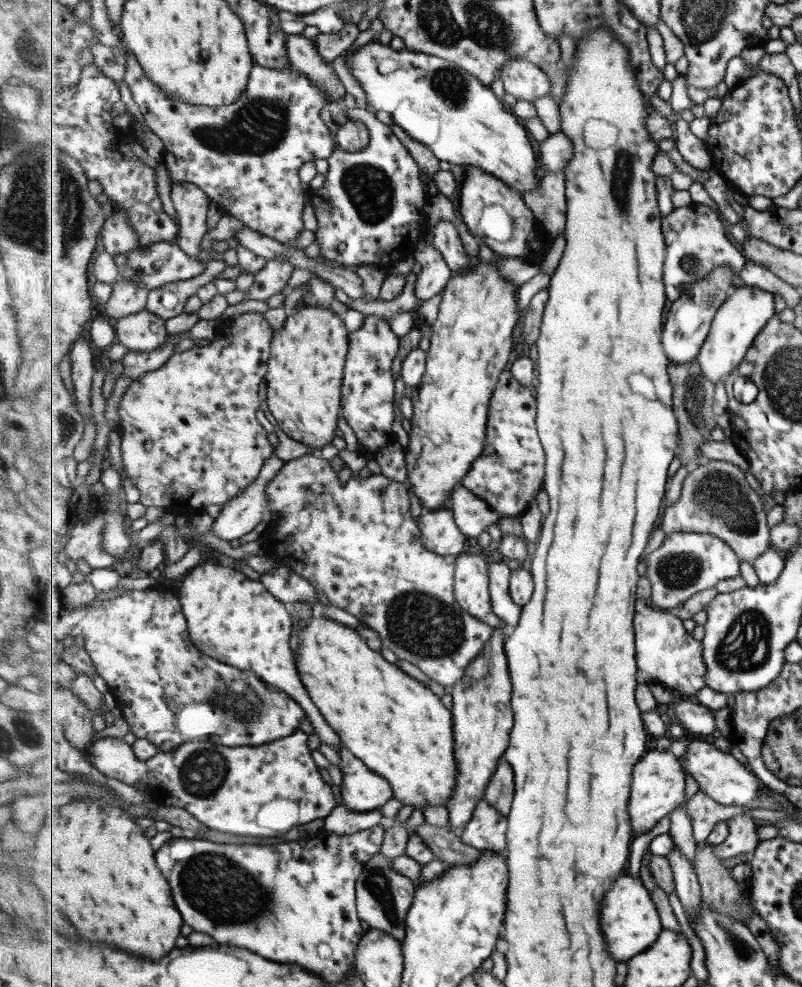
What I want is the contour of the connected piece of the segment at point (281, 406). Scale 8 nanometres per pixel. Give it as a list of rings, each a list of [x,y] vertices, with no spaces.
[[[305,306],[294,309],[289,313],[284,324],[285,327],[274,330],[272,340],[272,357],[268,364],[268,374],[265,378],[268,387],[268,400],[266,404],[272,416],[279,423],[281,430],[290,438],[311,446],[316,453],[335,438],[337,424],[340,424],[341,397],[343,382],[343,368],[347,365],[347,352],[350,349],[350,332],[338,316],[323,307]]]

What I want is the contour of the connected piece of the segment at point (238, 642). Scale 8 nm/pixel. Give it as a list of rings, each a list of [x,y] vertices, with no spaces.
[[[197,564],[180,581],[177,591],[188,618],[188,629],[193,642],[205,650],[205,654],[226,665],[253,670],[262,679],[265,678],[265,682],[290,694],[304,707],[320,740],[337,750],[342,749],[344,743],[341,737],[315,706],[300,677],[296,665],[297,654],[293,647],[294,622],[289,604],[271,594],[261,580],[252,580],[235,568]]]

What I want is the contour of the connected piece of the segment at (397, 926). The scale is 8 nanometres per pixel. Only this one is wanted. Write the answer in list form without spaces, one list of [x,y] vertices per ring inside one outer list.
[[[382,855],[375,856],[363,869],[356,882],[358,915],[370,928],[383,930],[403,942],[408,930],[408,910],[413,907],[417,884],[412,878],[398,873],[391,861]]]

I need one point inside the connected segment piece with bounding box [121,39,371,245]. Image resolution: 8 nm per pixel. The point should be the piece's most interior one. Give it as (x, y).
(247, 157)

